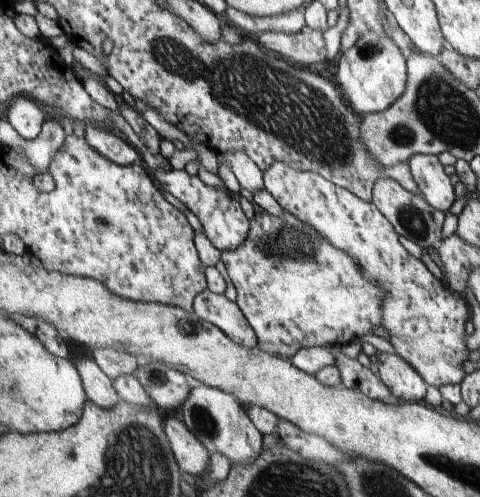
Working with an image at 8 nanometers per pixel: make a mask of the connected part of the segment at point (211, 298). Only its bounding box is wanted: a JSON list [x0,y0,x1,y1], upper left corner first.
[193,289,258,349]

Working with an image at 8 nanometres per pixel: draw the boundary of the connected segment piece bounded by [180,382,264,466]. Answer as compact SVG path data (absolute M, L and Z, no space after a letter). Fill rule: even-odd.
M194 382L191 393L180 407L184 422L187 422L187 426L206 444L208 450L212 450L212 454L220 452L230 463L242 466L254 462L260 456L264 442L262 434L232 394Z

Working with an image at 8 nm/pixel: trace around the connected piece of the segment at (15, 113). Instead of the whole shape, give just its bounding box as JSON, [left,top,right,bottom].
[7,97,45,140]

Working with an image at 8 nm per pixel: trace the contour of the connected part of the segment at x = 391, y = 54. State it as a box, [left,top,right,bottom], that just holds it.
[334,31,406,114]

